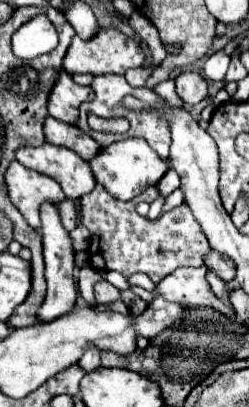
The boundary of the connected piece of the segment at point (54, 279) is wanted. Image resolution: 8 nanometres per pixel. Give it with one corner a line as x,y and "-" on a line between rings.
44,203
40,209
40,219
42,219
42,235
44,235
44,261
46,261
46,281
48,281
48,293
44,303
38,309
38,321
46,323
46,321
54,321
62,315
68,315
72,311
72,307
76,305
76,285
74,285
74,277
72,277
72,269
74,269
74,255
72,255
72,243
70,243
70,235
68,231
62,227
60,223
60,215
58,215
58,207
52,203

